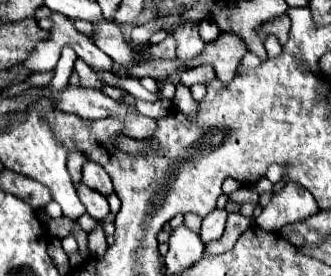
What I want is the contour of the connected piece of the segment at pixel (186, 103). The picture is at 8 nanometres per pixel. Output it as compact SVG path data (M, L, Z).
M182 84L176 85L173 104L179 111L187 116L193 117L198 112L198 102L192 98L189 88Z

